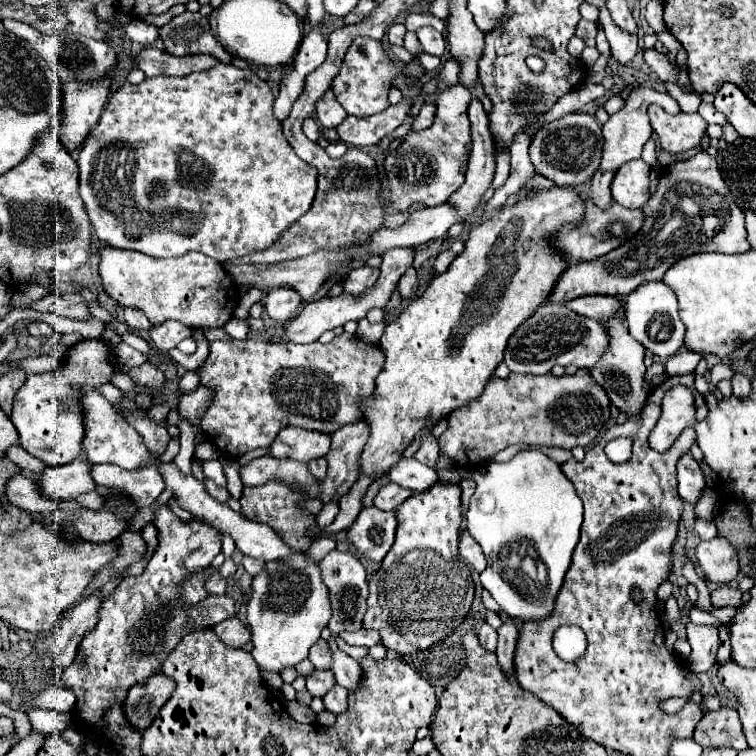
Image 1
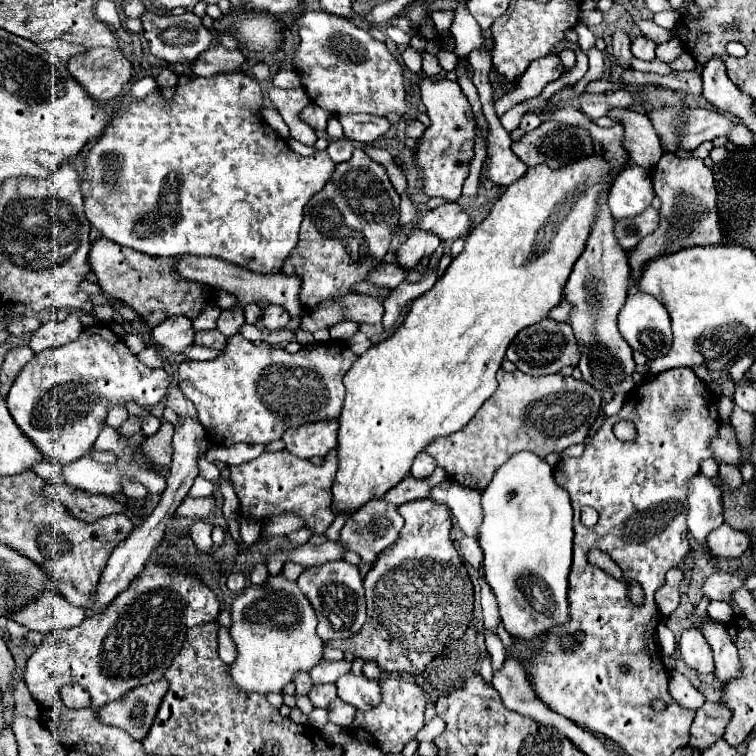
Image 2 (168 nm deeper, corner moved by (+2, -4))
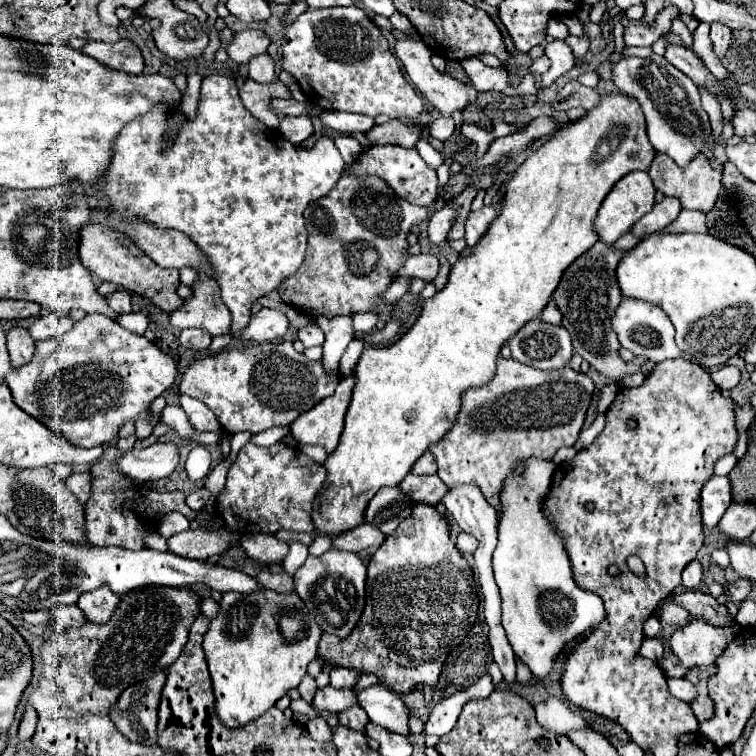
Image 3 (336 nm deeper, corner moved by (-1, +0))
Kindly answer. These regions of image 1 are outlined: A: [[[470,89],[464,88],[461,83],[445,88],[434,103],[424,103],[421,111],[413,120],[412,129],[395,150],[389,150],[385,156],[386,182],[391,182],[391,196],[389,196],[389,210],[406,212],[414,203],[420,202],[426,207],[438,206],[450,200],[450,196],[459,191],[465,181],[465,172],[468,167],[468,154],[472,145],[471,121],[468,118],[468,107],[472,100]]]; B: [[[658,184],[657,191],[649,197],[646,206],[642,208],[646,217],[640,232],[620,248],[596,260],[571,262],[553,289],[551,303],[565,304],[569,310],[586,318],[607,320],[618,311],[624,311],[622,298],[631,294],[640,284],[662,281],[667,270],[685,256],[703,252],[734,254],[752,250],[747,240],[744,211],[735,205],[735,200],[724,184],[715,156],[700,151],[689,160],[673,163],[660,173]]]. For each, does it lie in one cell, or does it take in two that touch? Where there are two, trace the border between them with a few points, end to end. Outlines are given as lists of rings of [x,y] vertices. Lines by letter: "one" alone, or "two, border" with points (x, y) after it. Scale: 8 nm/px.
A: two, border (434, 103), (435, 110), (432, 122), (424, 129), (411, 129)
B: two, border (621, 298), (616, 295), (593, 293), (580, 295), (563, 303)

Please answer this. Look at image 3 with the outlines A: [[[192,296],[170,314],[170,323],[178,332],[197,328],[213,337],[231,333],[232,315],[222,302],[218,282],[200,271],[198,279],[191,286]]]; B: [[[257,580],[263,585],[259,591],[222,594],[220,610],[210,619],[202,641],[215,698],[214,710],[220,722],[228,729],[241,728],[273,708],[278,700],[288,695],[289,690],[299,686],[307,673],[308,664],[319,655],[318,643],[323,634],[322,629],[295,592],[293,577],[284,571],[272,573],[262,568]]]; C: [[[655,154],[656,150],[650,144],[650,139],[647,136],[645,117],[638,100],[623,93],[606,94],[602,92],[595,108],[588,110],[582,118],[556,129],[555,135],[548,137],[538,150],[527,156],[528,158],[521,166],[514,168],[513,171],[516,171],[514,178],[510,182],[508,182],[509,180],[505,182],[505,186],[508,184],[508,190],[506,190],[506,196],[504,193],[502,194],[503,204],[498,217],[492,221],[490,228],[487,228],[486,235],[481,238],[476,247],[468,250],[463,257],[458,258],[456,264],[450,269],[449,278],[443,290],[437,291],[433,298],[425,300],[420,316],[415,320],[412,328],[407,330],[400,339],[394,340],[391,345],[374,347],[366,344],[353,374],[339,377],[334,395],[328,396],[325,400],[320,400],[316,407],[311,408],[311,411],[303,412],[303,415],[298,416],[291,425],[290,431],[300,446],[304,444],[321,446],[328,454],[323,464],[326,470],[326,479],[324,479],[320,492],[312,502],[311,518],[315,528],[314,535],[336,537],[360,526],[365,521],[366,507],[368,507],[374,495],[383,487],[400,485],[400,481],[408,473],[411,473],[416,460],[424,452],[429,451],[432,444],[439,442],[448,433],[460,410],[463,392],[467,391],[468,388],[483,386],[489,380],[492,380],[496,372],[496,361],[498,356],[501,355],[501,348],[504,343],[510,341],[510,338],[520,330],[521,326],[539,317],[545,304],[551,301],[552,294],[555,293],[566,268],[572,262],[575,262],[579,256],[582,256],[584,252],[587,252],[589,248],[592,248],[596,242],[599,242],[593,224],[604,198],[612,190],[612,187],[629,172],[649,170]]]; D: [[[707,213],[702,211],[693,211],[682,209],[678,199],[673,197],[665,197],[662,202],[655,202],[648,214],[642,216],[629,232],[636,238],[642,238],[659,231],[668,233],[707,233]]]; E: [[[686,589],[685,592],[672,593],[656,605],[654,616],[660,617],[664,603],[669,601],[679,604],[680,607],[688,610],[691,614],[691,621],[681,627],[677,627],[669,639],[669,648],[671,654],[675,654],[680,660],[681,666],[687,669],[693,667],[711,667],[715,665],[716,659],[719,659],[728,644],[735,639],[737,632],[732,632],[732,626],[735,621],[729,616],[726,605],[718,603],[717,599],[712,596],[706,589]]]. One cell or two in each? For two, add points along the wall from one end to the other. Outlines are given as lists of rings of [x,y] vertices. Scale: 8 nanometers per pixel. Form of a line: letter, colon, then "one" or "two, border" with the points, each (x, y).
A: one
B: two, border (263, 588), (266, 587), (282, 593), (294, 591)
C: two, border (353, 372), (355, 383), (345, 411), (342, 430), (337, 445), (328, 454)
D: two, border (683, 209), (673, 220), (664, 230)
E: two, border (692, 618), (702, 618), (716, 626), (731, 626)

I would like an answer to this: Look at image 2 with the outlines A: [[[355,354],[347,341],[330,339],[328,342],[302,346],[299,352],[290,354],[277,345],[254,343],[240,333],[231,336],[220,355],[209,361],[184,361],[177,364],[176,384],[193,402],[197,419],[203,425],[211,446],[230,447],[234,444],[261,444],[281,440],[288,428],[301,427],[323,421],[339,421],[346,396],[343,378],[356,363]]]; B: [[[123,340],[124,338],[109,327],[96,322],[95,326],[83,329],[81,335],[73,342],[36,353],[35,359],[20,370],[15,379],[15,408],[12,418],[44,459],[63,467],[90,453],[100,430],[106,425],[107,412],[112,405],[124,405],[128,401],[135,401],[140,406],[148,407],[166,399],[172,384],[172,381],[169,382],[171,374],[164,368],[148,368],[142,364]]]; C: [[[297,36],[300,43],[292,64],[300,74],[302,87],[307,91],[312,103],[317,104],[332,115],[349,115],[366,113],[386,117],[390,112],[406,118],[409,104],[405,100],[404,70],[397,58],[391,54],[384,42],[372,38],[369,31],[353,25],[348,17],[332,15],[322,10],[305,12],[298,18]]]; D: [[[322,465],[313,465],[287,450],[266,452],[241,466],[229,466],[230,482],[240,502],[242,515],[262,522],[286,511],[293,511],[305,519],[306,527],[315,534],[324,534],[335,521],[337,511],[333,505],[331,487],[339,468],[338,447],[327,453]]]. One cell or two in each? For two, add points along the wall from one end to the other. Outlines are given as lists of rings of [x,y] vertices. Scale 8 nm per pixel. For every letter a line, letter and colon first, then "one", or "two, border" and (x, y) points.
A: one
B: one
C: one
D: one

